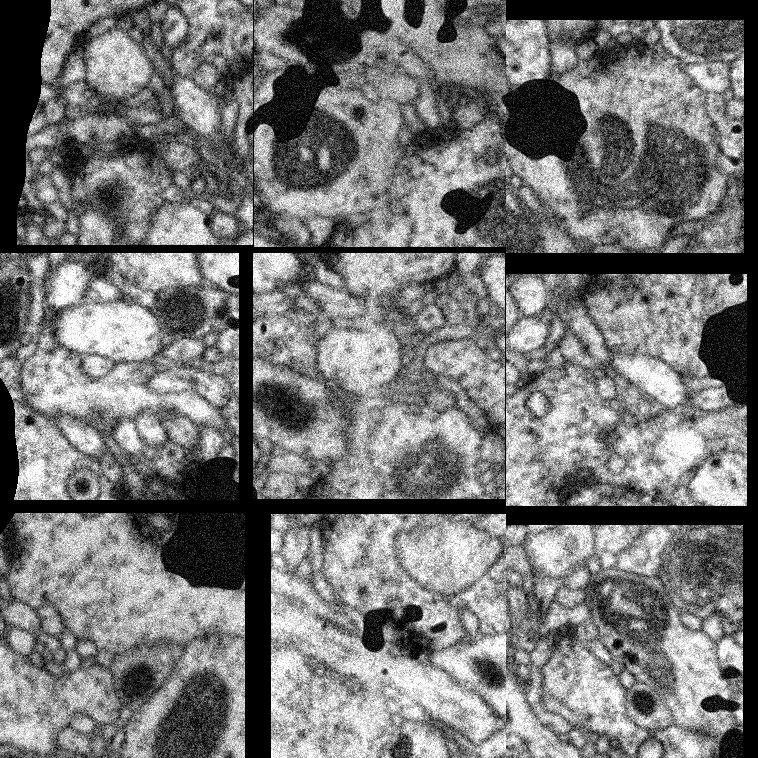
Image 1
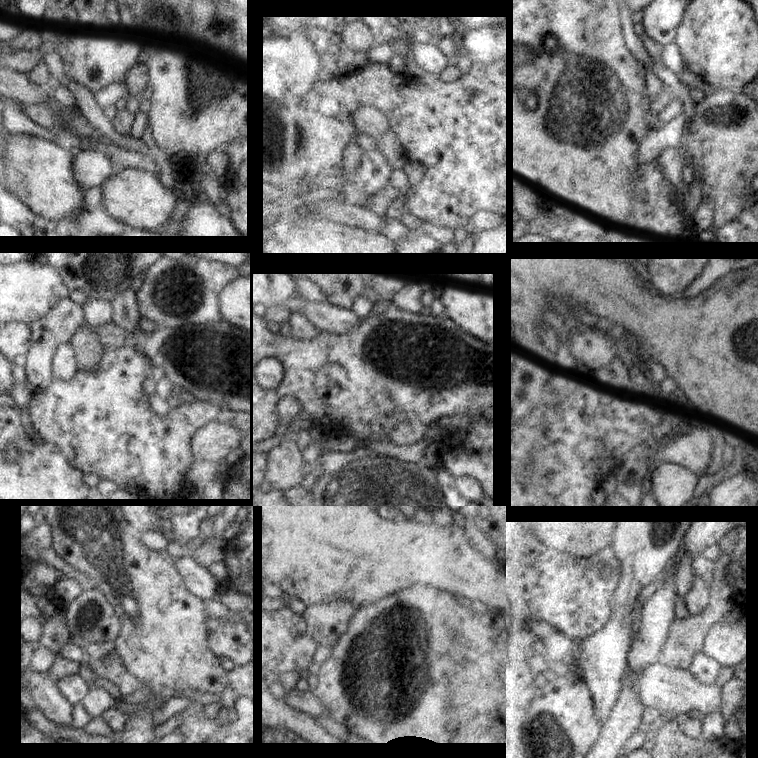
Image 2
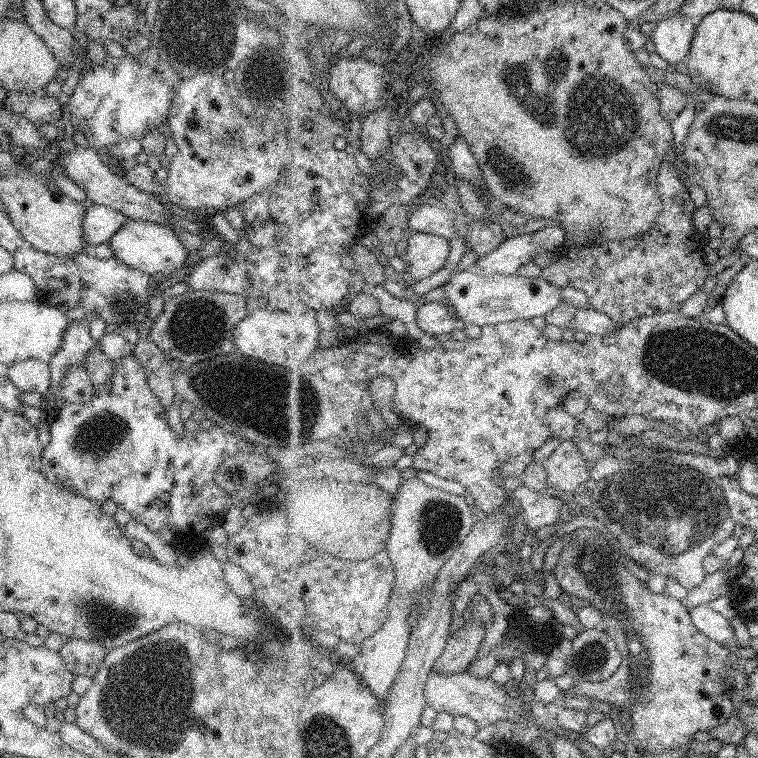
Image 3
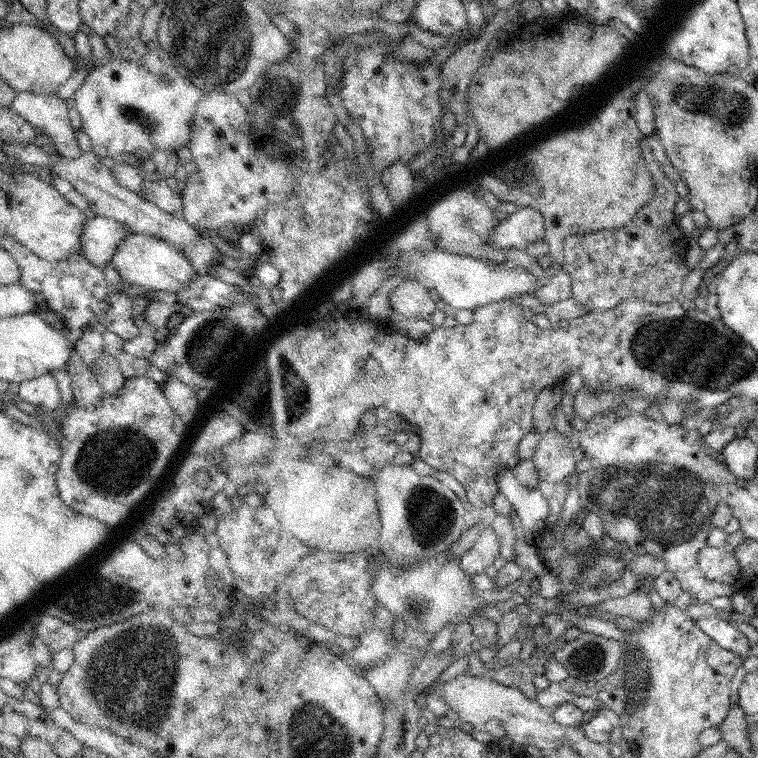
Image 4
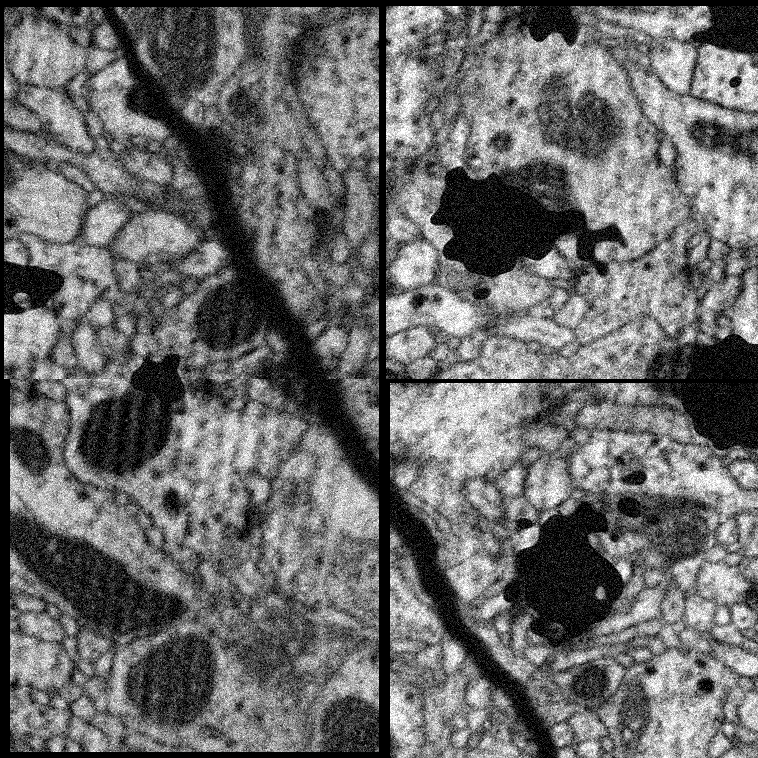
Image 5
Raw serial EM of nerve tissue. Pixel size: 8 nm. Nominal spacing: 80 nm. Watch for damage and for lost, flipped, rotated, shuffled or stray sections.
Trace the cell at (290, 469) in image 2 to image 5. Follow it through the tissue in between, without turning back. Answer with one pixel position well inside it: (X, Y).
(549, 484)

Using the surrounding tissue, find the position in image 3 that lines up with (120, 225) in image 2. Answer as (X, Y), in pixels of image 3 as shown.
(138, 273)

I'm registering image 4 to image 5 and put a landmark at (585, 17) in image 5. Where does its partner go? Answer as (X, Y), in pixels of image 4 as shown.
(614, 36)

